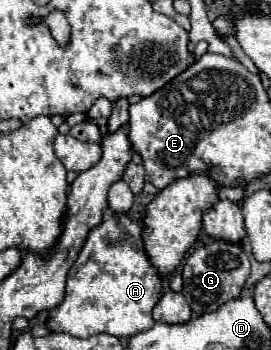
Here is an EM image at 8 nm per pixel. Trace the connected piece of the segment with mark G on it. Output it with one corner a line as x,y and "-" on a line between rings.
217,240
213,244
197,248
183,266
183,296
191,306
193,314
209,314
219,310
223,302
239,298
241,288
249,276
249,258
239,244

